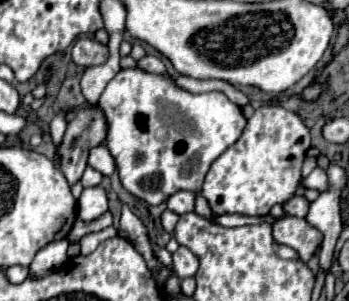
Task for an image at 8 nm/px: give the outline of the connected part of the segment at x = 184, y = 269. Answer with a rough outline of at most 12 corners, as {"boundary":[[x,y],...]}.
{"boundary":[[186,246],[172,254],[180,280],[194,276],[198,258]]}

